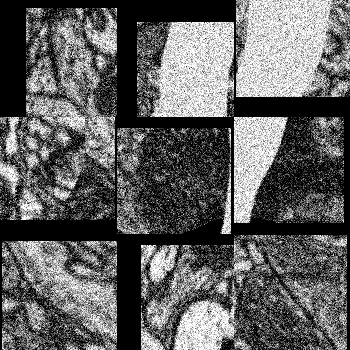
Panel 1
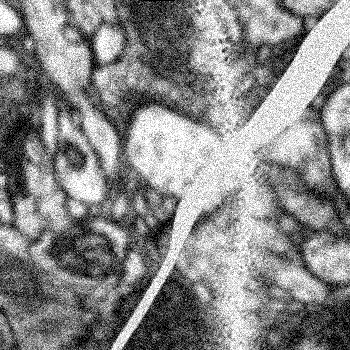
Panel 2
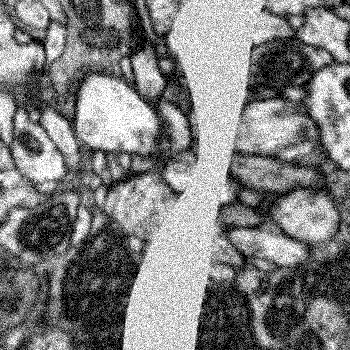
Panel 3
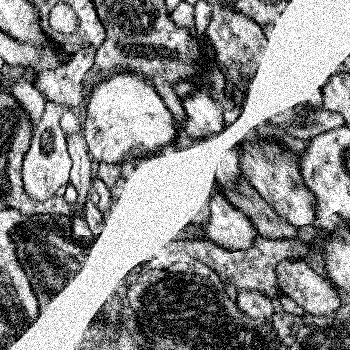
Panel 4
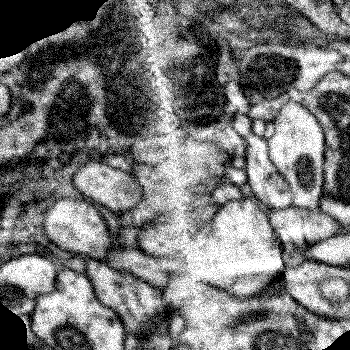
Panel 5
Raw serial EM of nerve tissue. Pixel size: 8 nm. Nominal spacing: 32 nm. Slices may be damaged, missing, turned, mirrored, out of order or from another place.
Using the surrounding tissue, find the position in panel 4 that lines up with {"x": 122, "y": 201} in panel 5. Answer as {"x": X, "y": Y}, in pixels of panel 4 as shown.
{"x": 293, "y": 266}

